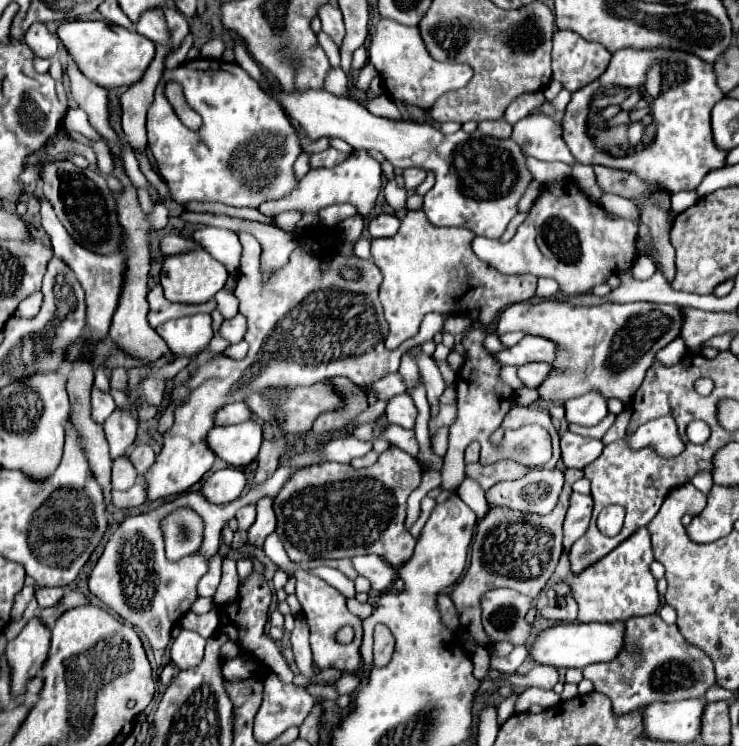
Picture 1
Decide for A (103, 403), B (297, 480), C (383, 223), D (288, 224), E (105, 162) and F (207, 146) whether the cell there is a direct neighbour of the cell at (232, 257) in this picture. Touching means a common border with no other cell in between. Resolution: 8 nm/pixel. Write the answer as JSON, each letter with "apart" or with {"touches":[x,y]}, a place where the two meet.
{"A":"apart","B":"apart","C":"apart","D":"apart","E":"apart","F":"apart"}

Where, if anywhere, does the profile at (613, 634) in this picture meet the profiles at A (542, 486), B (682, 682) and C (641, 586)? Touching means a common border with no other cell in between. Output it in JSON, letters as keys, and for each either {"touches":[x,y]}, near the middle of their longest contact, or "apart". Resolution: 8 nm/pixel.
{"A":"apart","B":{"touches":[618,653]},"C":{"touches":[600,621]}}

